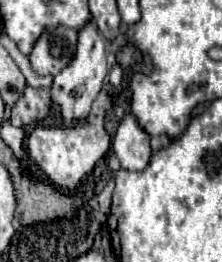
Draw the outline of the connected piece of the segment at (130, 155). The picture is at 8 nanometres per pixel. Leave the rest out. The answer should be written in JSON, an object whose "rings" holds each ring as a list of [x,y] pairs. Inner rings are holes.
{"rings":[[[134,114],[122,118],[112,142],[112,150],[116,152],[122,162],[122,168],[126,170],[142,170],[148,164],[152,154],[150,136],[138,124]]]}

